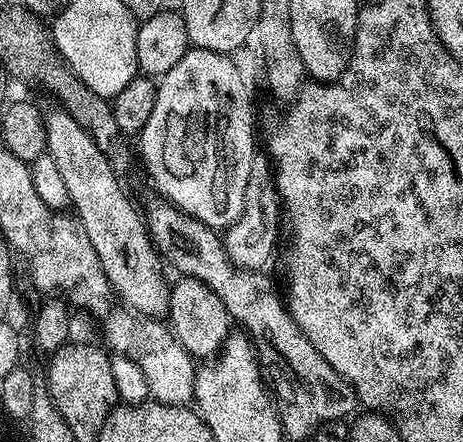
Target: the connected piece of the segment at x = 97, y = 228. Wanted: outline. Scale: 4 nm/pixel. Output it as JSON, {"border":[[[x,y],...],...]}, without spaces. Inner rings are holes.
{"border":[[[54,105],[54,107],[44,110],[42,114],[47,138],[46,154],[53,157],[53,162],[56,163],[66,187],[69,188],[70,206],[73,208],[79,224],[85,229],[93,249],[97,249],[97,257],[101,261],[103,272],[111,282],[112,290],[117,295],[119,293],[120,297],[127,302],[124,304],[130,310],[138,311],[140,315],[166,316],[169,283],[163,280],[163,275],[159,272],[161,256],[155,250],[155,244],[151,241],[142,216],[135,213],[134,207],[123,193],[123,187],[119,184],[120,176],[111,167],[105,153],[101,153],[101,149],[97,149],[93,137],[89,137],[89,133],[85,133],[85,129],[81,129],[81,125],[77,125],[77,121],[61,106]]]}

